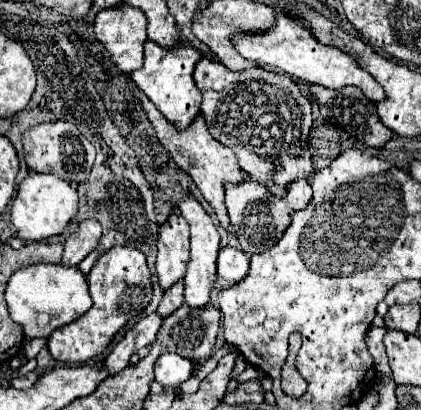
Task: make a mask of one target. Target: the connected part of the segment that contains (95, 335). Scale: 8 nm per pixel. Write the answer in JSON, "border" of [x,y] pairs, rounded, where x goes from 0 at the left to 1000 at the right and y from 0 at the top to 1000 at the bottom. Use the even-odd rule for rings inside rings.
{"border":[[[271,600],[257,615],[247,615],[214,659],[209,693],[223,746],[171,790],[128,805],[114,824],[114,854],[124,873],[133,873],[138,883],[200,888],[223,868],[242,863],[252,844],[266,834],[271,815],[285,800],[295,800],[309,776],[333,766],[361,727],[361,688],[356,688],[356,659],[347,649],[347,624],[323,605]],[[295,712],[299,712],[299,741],[290,737]]]}

